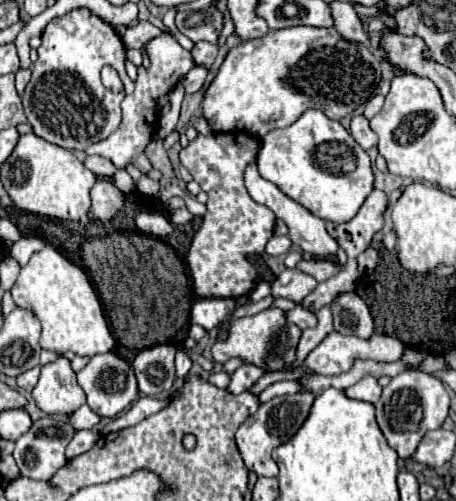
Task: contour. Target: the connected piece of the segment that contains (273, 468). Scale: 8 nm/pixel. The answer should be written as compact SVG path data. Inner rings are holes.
M306 391L296 395L274 397L262 403L258 411L240 425L240 429L236 431L236 443L250 471L254 471L256 475L266 475L266 477L278 475L278 465L274 463L270 453L278 445L284 445L286 441L290 441L290 437L294 437L294 433L302 427L302 421L306 421L306 413L310 413L310 405L314 403L314 397L316 397L314 393L306 393Z

